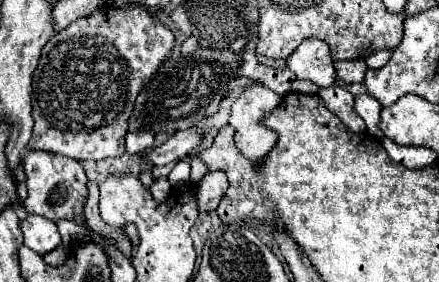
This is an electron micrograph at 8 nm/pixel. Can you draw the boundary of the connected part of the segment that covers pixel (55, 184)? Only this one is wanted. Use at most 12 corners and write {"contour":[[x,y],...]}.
{"contour":[[29,150],[27,214],[83,214],[87,176],[67,156]]}

